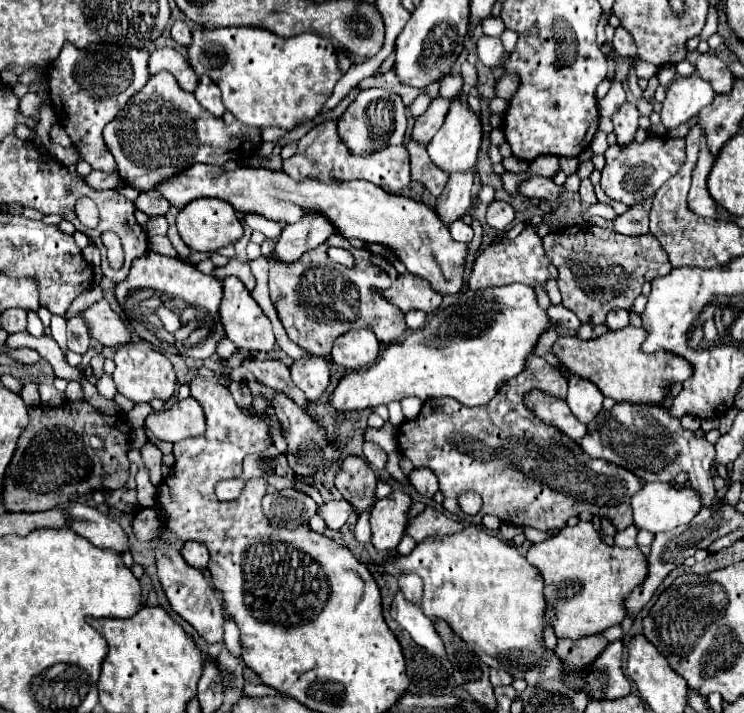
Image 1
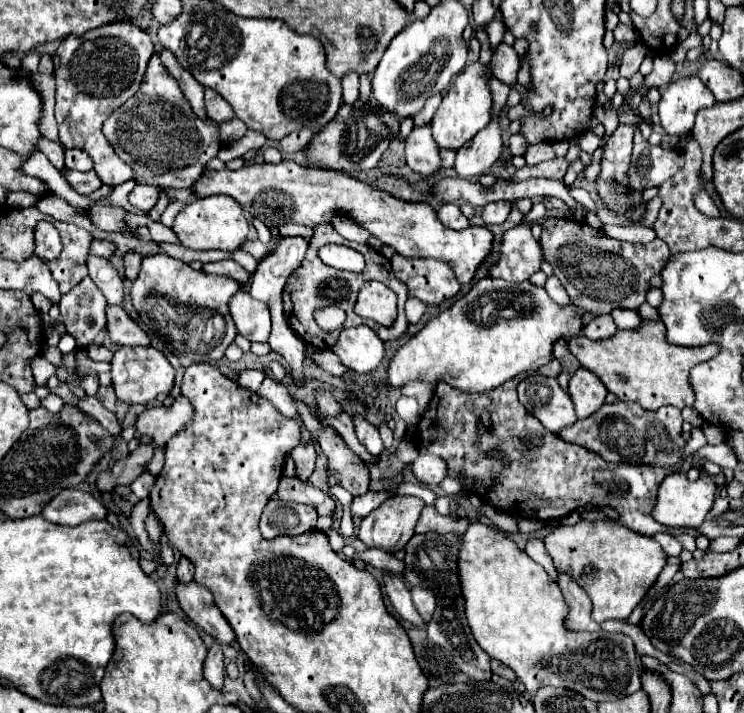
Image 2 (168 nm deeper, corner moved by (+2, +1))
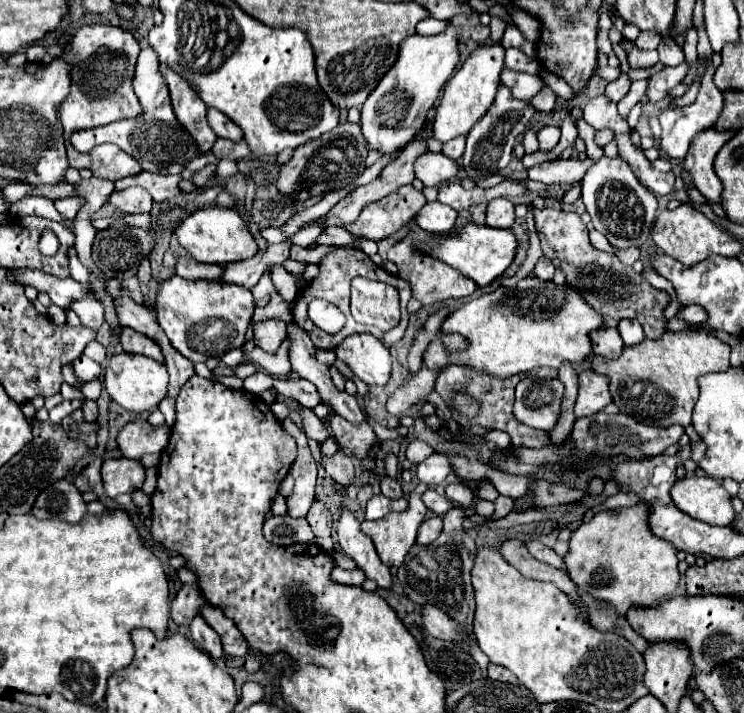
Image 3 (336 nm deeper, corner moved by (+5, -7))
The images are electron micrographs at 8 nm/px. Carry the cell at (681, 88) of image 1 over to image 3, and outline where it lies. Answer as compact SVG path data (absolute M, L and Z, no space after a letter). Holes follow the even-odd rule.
M695 9L695 13L693 13L693 21L697 23L698 56L706 63L705 79L701 81L699 95L697 95L697 99L695 99L691 105L685 105L685 107L669 105L669 107L665 107L665 109L661 111L661 115L659 115L661 129L663 129L663 133L661 133L661 149L665 151L665 155L669 155L669 159L677 159L677 161L683 159L683 157L687 155L689 143L691 143L691 139L693 139L699 131L703 131L703 129L715 125L715 121L717 121L717 117L719 117L719 113L721 113L721 107L723 107L723 93L717 91L717 87L713 85L713 79L711 79L716 68L713 66L711 60L714 52L711 51L711 47L709 47L709 39L707 39L707 35L705 35L705 31L703 31L703 11Z

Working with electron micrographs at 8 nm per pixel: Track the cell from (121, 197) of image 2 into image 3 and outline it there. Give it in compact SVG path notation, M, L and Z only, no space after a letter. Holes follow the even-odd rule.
M141 171L135 177L119 179L115 183L115 191L123 191L131 185L139 185L151 193L157 205L165 205L165 203L171 203L175 195L181 191L179 183L181 183L181 175L155 175L155 173Z

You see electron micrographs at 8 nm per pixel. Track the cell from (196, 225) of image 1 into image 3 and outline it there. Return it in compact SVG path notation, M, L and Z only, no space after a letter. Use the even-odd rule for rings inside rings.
M217 205L201 207L201 209L193 211L189 217L185 217L185 221L181 221L179 227L175 227L175 237L177 237L179 245L199 263L225 265L231 261L249 259L259 249L253 235L249 233L247 223L241 219L239 211L227 209L227 207L217 207Z

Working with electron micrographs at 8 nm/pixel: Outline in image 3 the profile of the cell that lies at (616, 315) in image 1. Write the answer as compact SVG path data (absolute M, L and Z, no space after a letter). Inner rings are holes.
M621 319L619 321L619 333L621 333L625 345L637 345L645 339L645 333L635 319Z

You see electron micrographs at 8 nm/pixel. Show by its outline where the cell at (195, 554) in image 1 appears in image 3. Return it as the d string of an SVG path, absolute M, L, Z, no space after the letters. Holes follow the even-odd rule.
M183 583L171 601L171 619L177 625L189 625L197 615L199 607L205 605L205 597L197 589L195 583Z

